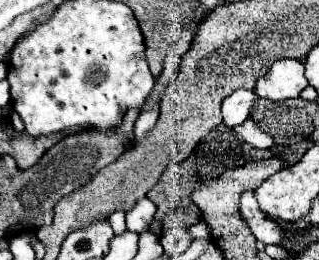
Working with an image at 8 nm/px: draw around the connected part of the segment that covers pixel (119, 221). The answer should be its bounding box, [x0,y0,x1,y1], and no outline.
[108,211,126,235]

